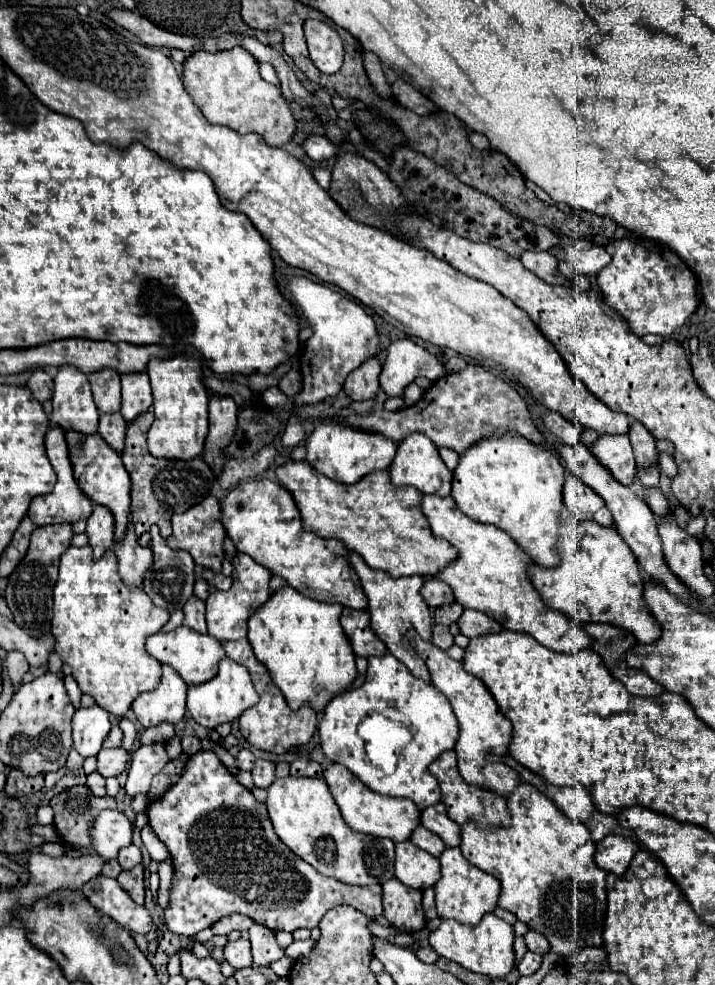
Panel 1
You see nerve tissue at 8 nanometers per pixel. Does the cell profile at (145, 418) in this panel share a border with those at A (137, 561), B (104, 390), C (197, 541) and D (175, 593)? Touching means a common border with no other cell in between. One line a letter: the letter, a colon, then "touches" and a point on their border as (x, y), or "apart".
A: touches (136, 535)
B: apart
C: touches (183, 512)
D: touches (159, 531)

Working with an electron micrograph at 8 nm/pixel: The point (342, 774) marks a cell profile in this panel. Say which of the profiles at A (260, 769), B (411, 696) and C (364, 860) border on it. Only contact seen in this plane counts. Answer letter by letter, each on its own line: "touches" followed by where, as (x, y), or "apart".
A: apart
B: touches (374, 790)
C: touches (344, 819)

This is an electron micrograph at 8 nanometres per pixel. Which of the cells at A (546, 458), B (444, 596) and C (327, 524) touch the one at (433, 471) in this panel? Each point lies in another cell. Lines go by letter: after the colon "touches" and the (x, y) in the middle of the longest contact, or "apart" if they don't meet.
A: touches (451, 483)
B: apart
C: touches (402, 485)

